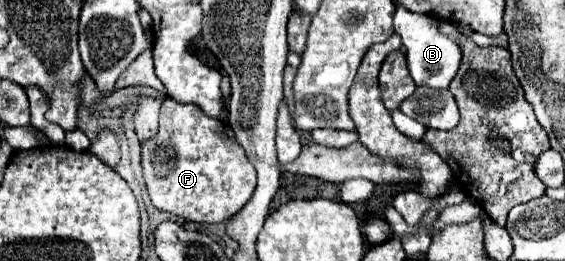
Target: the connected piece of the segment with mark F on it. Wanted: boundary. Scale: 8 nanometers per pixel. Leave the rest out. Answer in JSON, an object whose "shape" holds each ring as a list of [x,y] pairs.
{"shape":[[[166,98],[160,108],[160,128],[156,138],[142,142],[142,168],[152,204],[158,210],[176,214],[190,222],[216,224],[230,220],[244,208],[256,188],[256,170],[248,162],[242,146],[236,142],[232,128],[222,120],[206,116],[198,106],[180,104],[172,98]]]}

